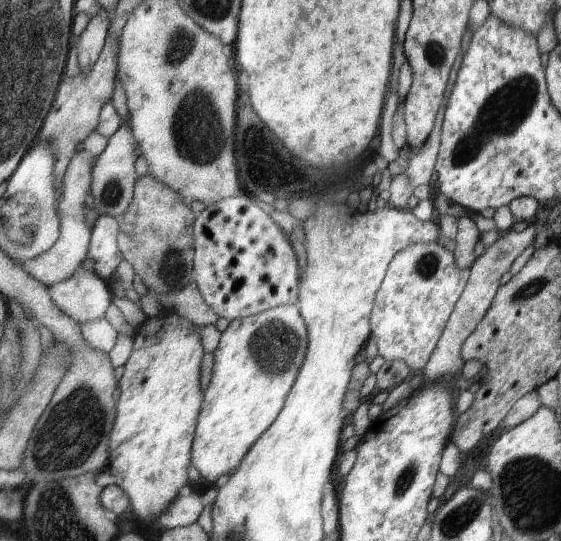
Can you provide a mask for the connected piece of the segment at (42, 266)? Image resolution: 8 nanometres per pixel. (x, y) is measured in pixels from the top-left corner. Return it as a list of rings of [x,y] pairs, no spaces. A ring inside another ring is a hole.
[[[96,128],[95,132],[84,141],[83,149],[75,153],[66,169],[64,184],[59,191],[61,199],[58,201],[58,216],[61,218],[61,235],[53,248],[47,249],[45,253],[31,261],[20,263],[23,271],[29,273],[29,277],[37,279],[39,283],[49,286],[69,279],[75,273],[75,269],[88,257],[92,230],[87,227],[87,221],[85,221],[85,199],[91,189],[93,161],[105,151],[107,144],[108,138],[101,135]]]

